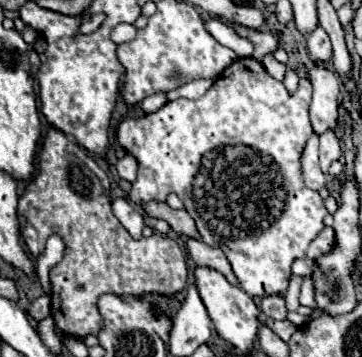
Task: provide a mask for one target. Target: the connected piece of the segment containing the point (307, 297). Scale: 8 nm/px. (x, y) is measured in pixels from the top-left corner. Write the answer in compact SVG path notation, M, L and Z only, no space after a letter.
M305 277L303 279L303 285L301 285L301 297L299 297L301 305L307 305L307 307L315 307L315 283L311 277Z

